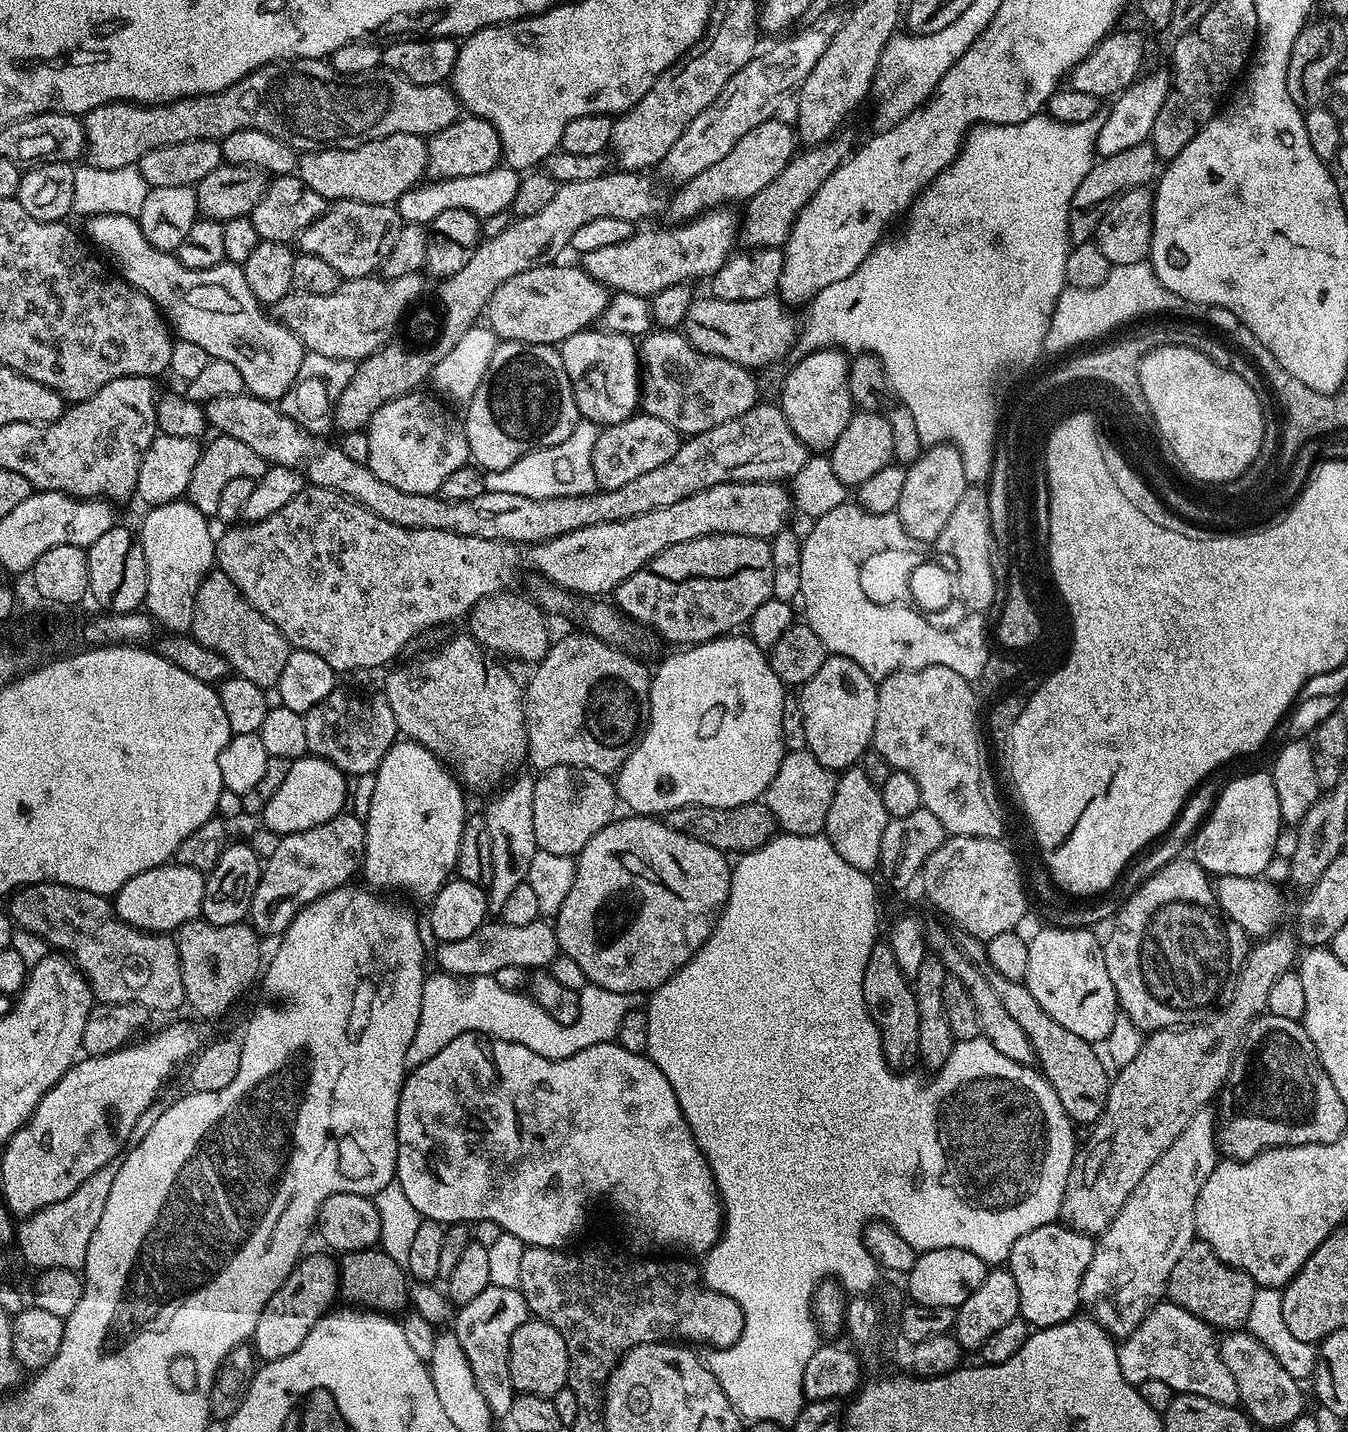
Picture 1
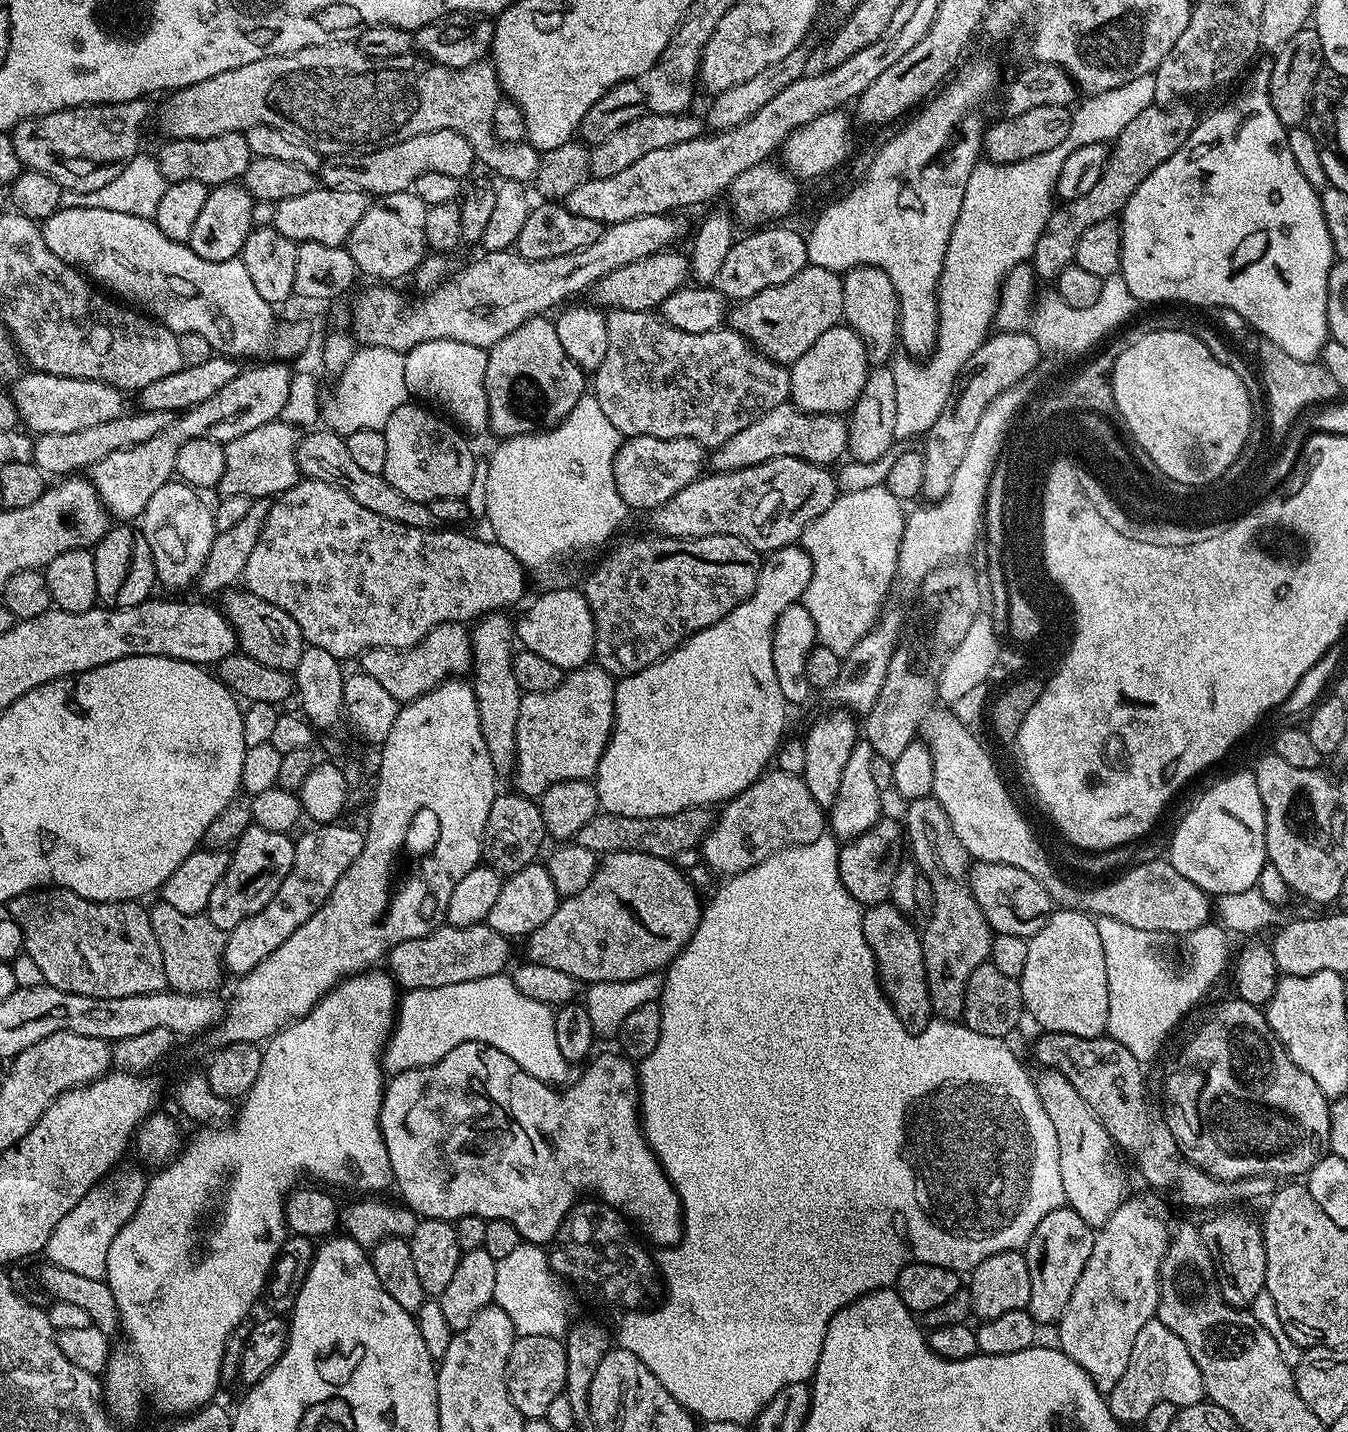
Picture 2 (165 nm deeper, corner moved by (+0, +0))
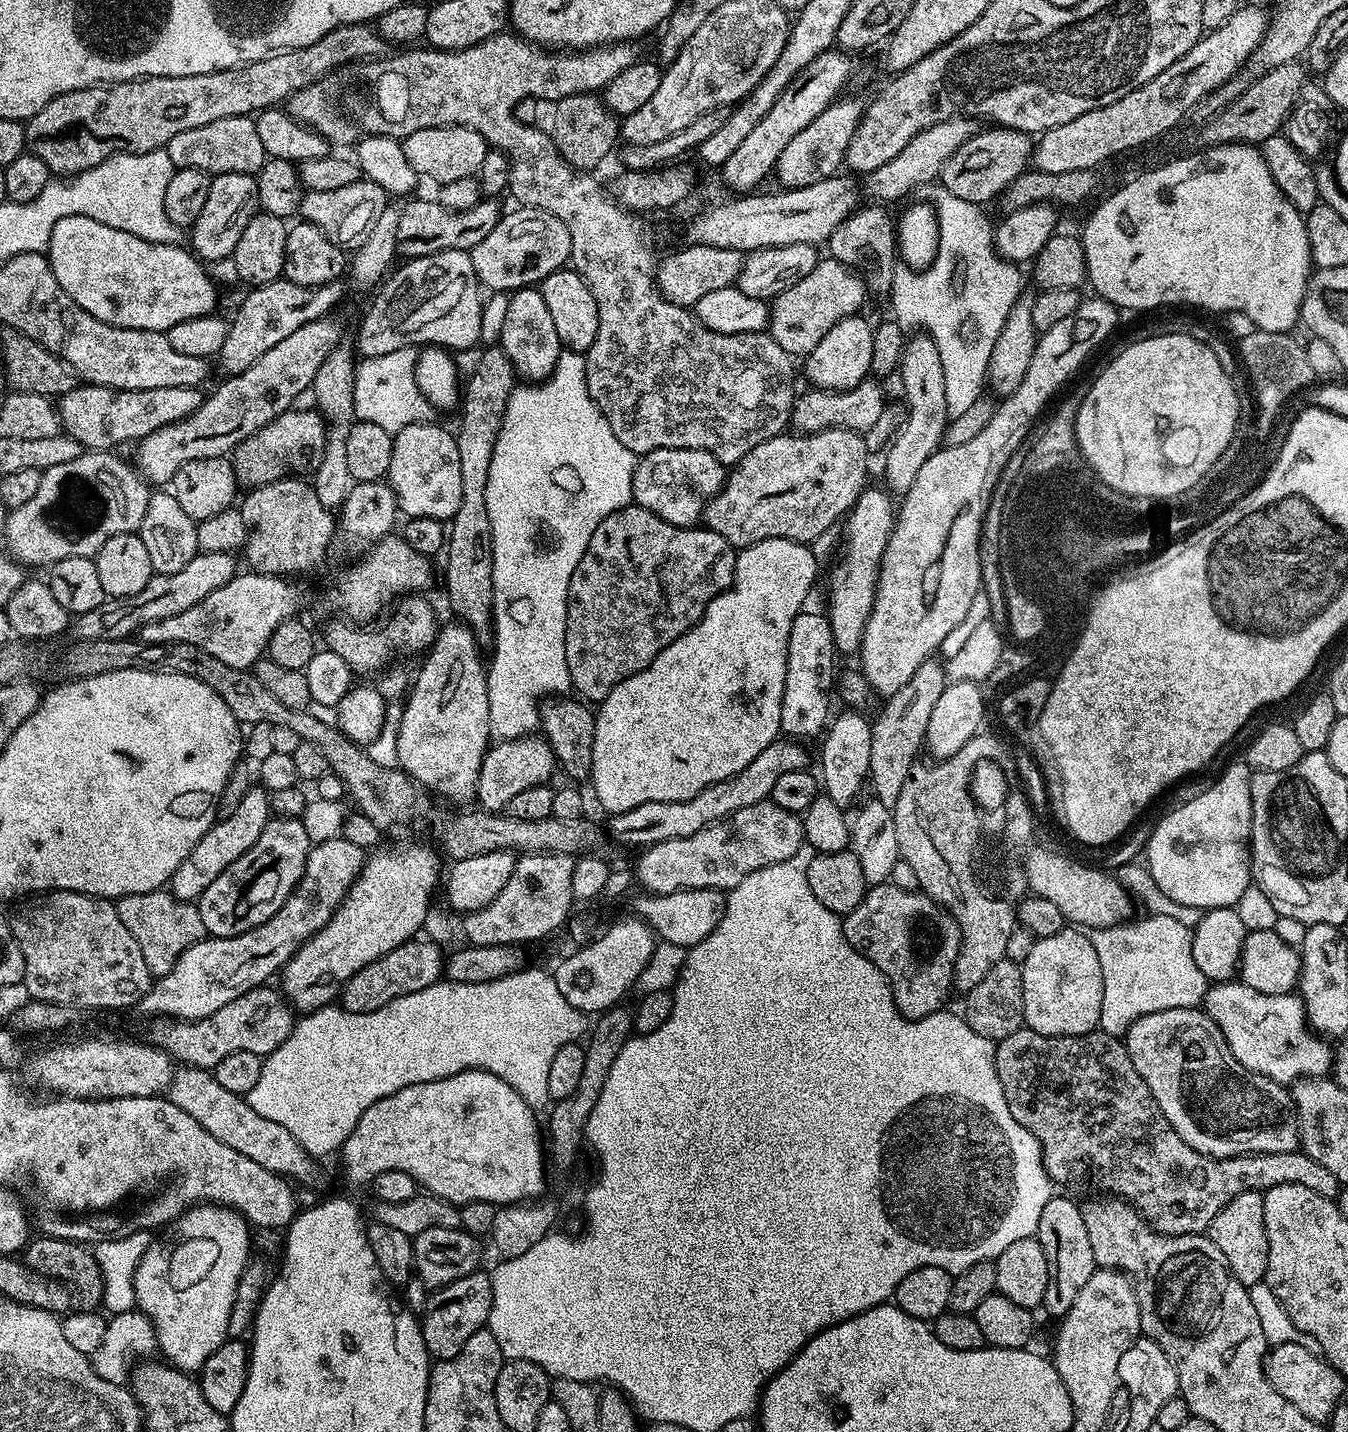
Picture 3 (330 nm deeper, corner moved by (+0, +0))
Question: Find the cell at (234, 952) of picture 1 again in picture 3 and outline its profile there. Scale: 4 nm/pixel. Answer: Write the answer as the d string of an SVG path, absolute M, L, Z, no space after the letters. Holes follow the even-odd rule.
M157 890L121 896L115 901L115 905L118 918L122 918L122 926L126 926L130 934L134 934L134 942L138 942L138 950L142 950L142 958L146 961L146 970L154 978L170 974L180 955L199 940L205 939L199 907L187 900L175 899L171 891Z

